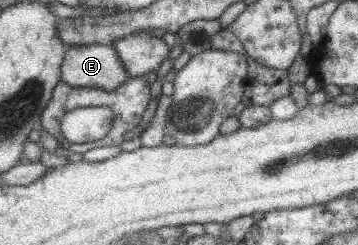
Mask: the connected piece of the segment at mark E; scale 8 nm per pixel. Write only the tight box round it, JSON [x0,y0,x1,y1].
[59,44,128,91]

